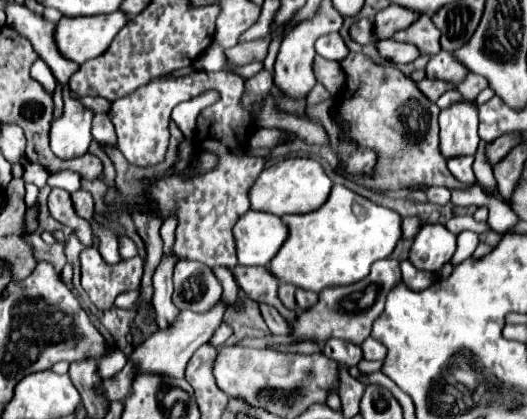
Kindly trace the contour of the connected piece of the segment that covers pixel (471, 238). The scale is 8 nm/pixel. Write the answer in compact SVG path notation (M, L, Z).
M463 230L459 236L457 236L457 252L451 260L453 266L457 266L461 260L467 260L473 256L475 248L479 244L479 236L475 232L469 232L469 230Z

